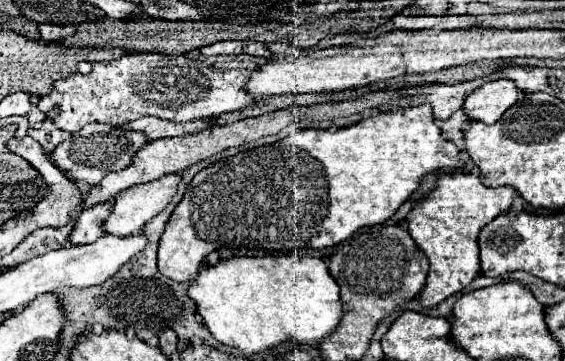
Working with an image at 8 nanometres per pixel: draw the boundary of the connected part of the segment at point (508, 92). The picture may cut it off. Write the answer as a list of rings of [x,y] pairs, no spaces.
[[[494,80],[476,88],[464,102],[464,112],[470,120],[480,120],[484,124],[494,124],[508,110],[508,106],[516,104],[518,88],[512,80]]]

